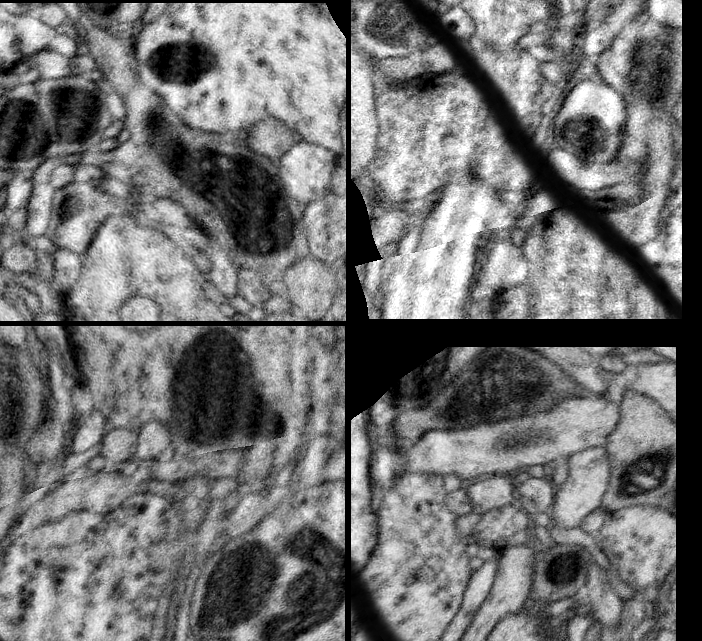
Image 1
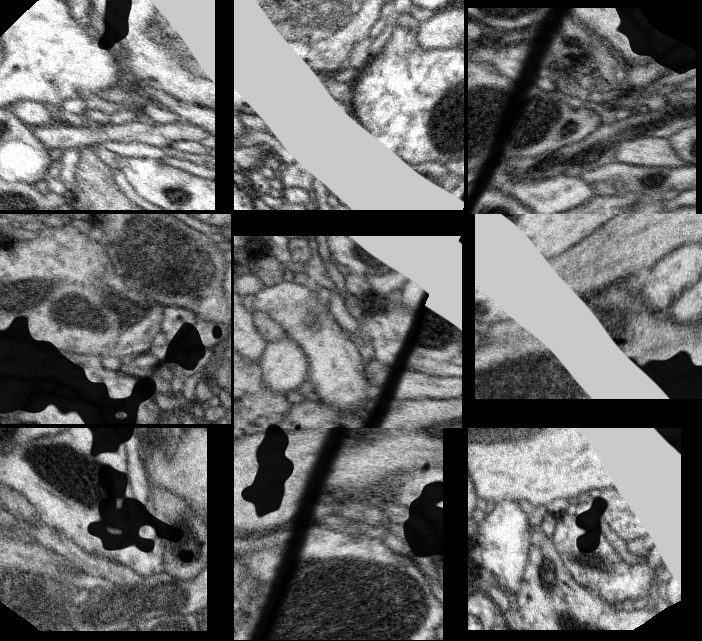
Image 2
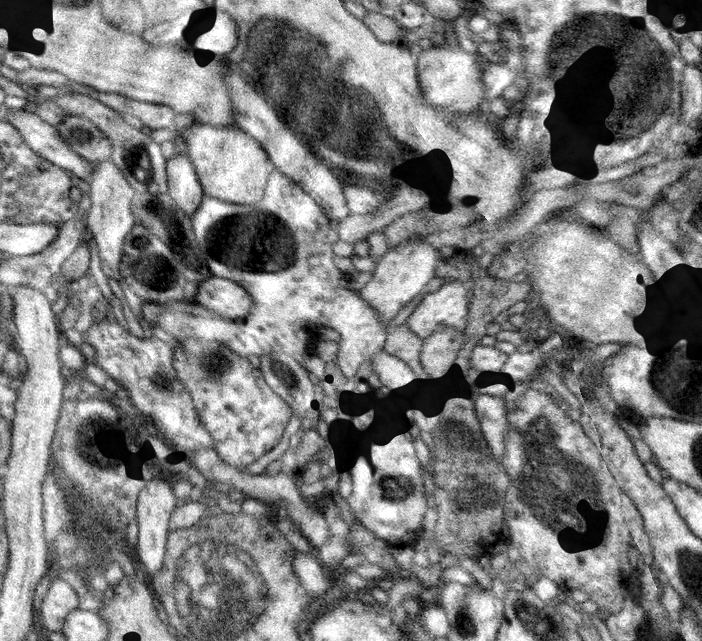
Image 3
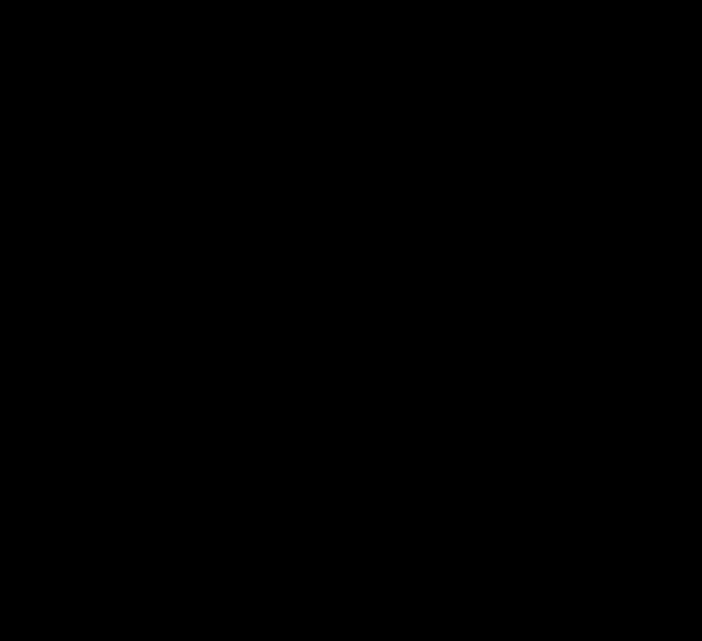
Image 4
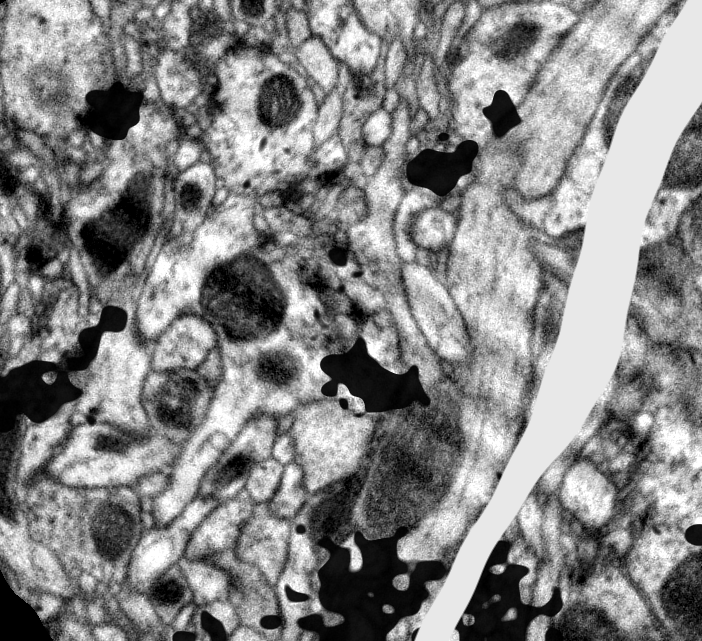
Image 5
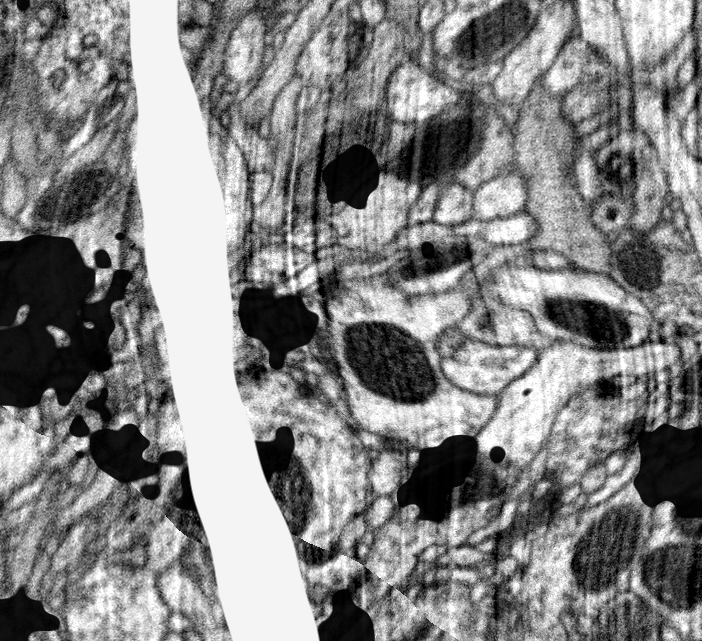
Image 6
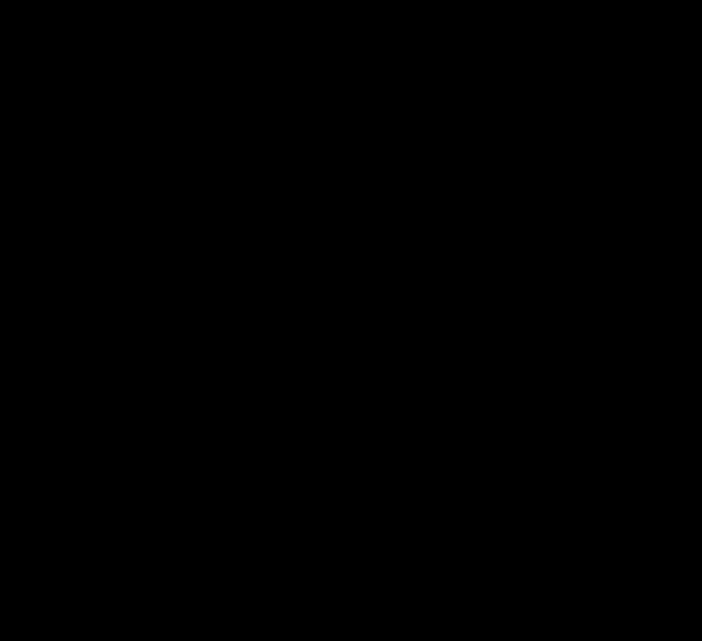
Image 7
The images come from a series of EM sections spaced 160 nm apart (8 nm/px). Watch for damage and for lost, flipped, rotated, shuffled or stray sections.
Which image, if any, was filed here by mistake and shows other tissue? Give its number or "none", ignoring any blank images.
1

